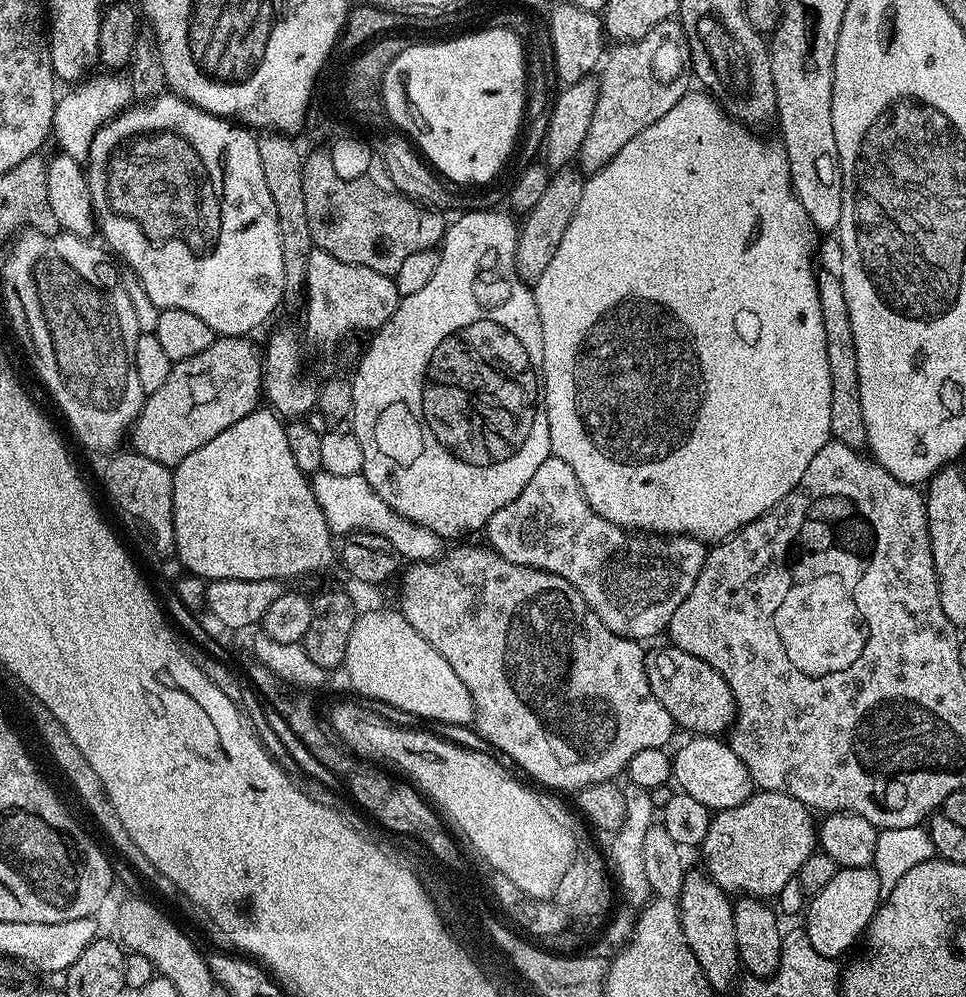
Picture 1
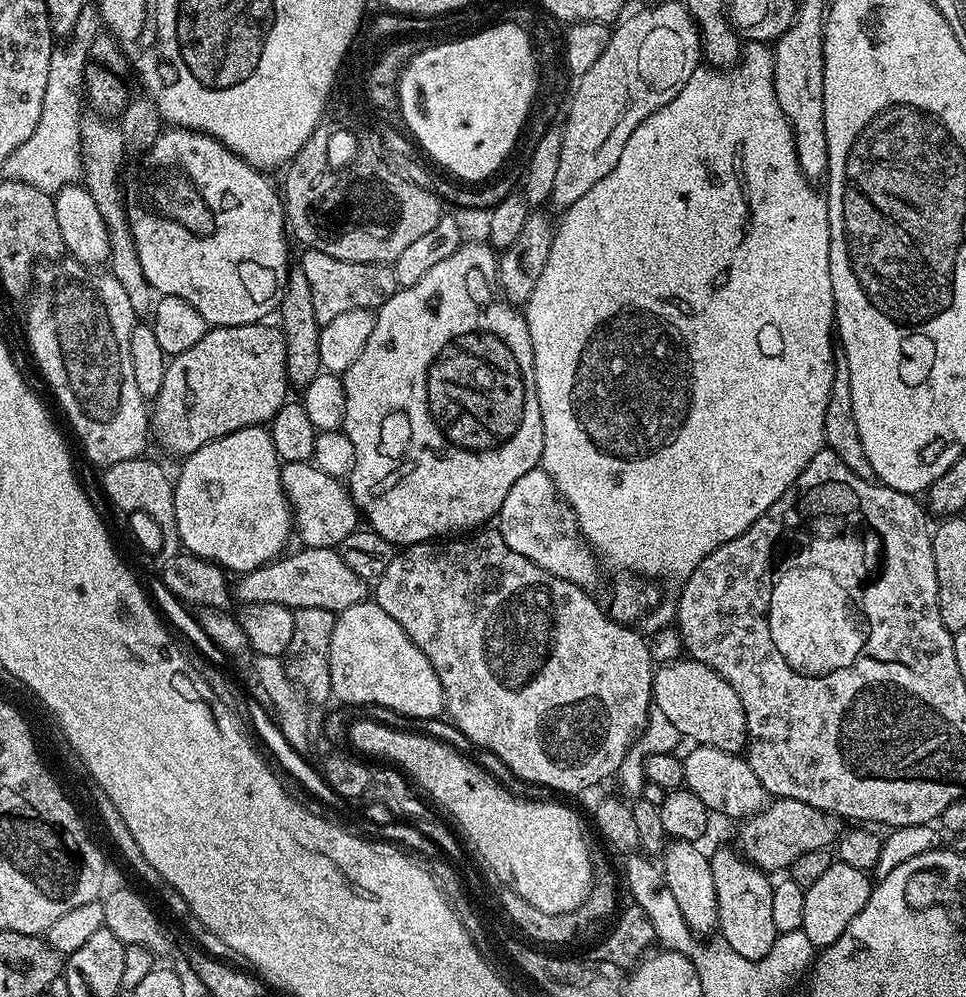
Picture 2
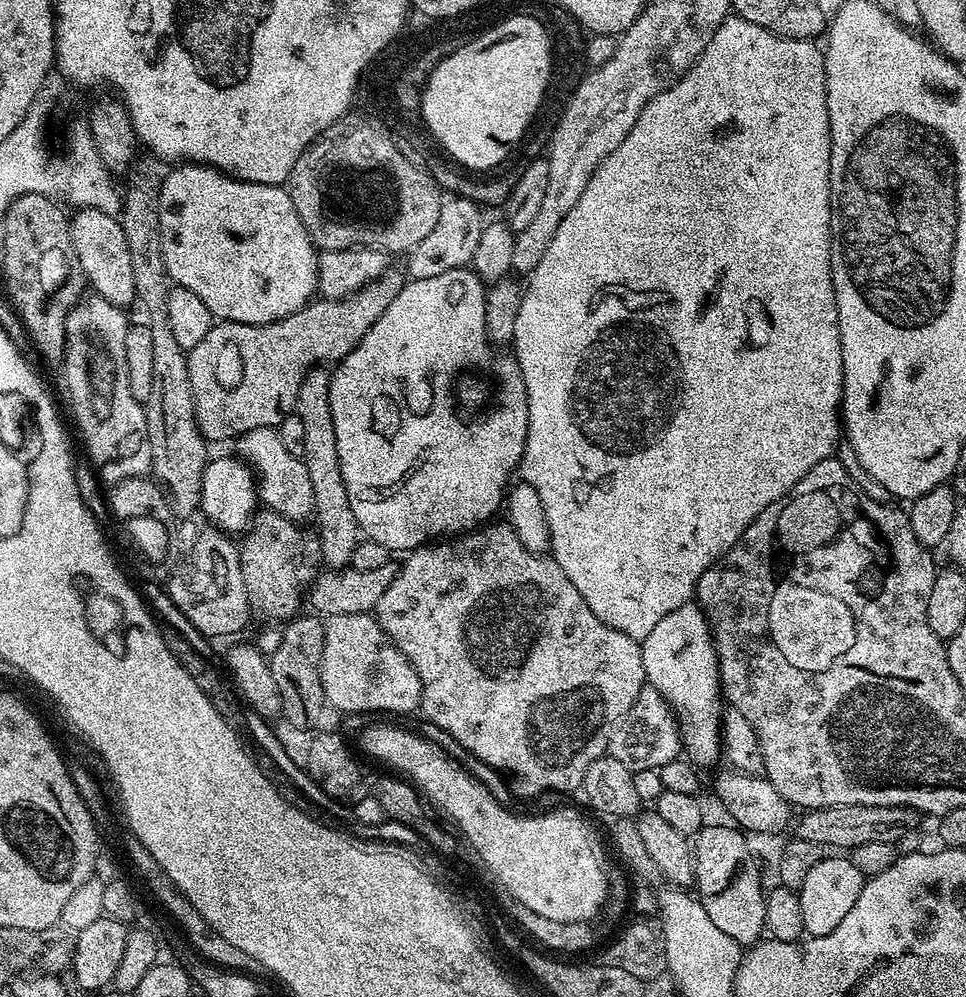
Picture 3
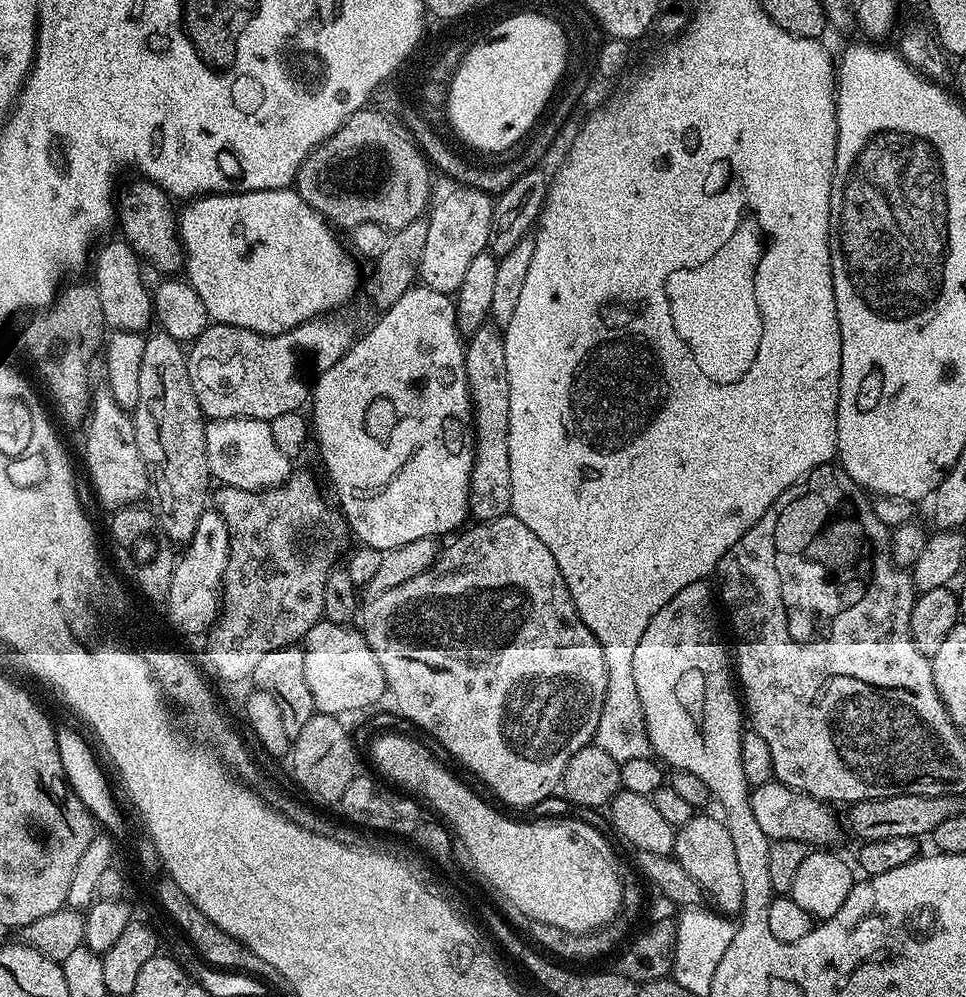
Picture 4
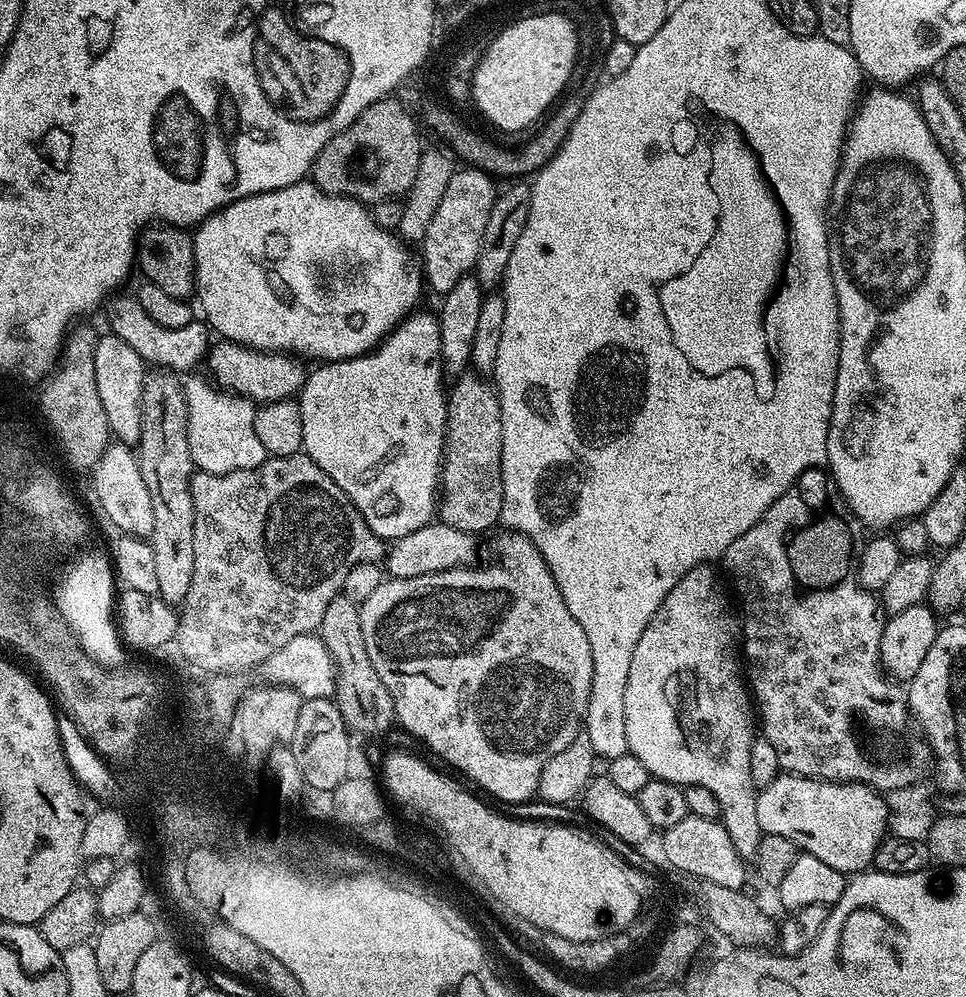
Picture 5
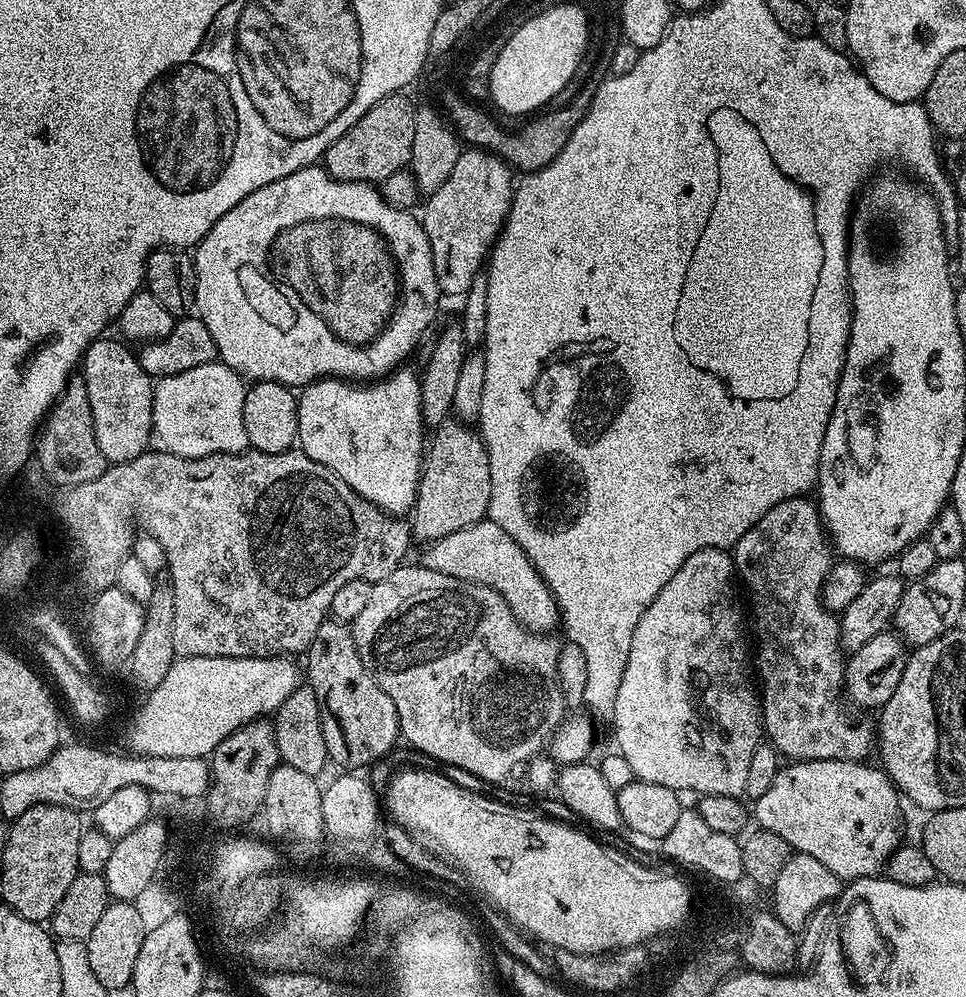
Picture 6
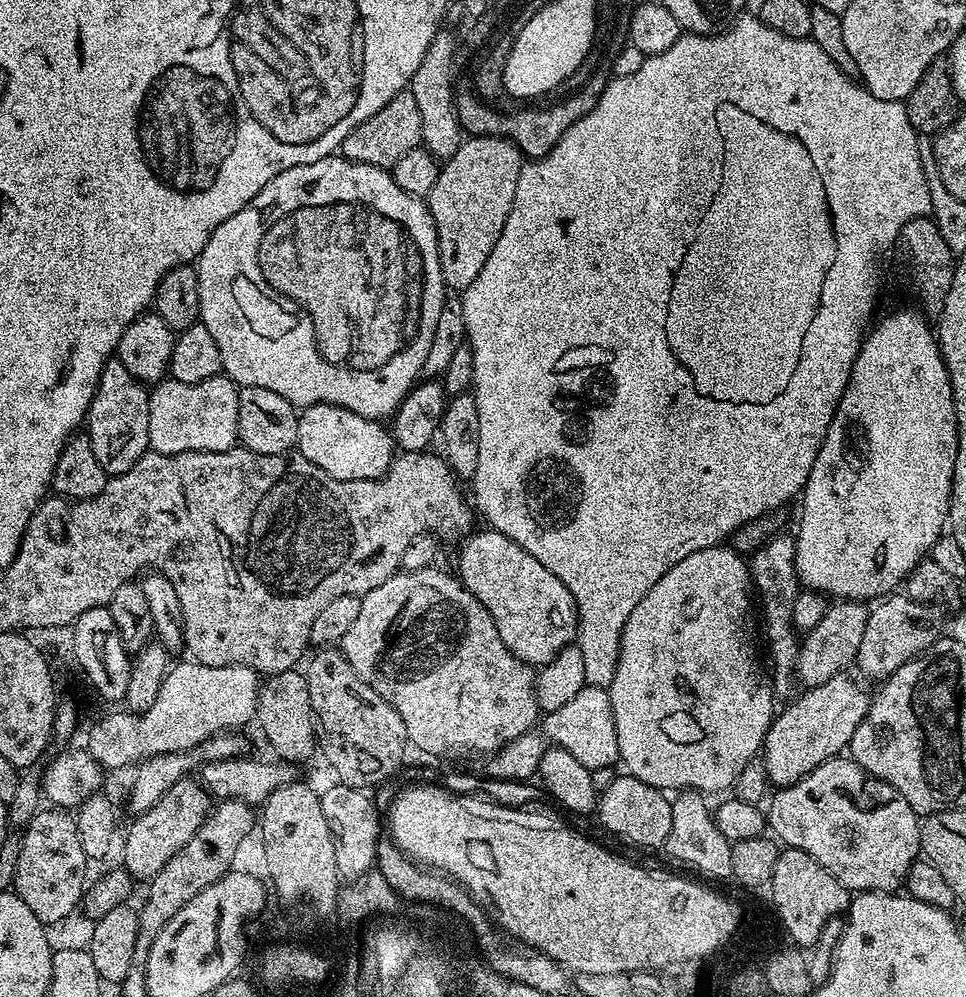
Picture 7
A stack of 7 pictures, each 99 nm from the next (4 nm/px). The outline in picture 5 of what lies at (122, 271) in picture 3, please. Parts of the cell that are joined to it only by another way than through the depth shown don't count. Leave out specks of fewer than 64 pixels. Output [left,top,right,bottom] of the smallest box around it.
[106,295,210,374]

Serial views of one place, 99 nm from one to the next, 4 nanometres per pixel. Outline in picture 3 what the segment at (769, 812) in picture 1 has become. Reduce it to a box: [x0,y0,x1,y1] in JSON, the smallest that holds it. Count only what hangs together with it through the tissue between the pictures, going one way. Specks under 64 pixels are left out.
[795,804,921,850]

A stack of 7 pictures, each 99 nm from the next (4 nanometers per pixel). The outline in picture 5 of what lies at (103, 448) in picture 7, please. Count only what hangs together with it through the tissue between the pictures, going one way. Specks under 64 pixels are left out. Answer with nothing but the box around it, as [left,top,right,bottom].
[94,335,146,446]

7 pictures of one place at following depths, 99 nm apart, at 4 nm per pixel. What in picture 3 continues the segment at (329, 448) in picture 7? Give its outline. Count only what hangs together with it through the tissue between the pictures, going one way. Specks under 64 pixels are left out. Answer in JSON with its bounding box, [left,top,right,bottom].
[330,266,528,554]

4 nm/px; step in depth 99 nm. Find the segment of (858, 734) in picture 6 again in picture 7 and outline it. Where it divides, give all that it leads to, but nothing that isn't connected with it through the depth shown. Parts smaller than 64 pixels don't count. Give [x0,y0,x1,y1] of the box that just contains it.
[750,534,798,693]

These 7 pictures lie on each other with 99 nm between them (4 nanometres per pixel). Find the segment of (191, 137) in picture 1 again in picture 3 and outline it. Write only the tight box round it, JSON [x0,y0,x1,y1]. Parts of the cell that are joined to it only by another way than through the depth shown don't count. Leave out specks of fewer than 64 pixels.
[158,162,318,324]

